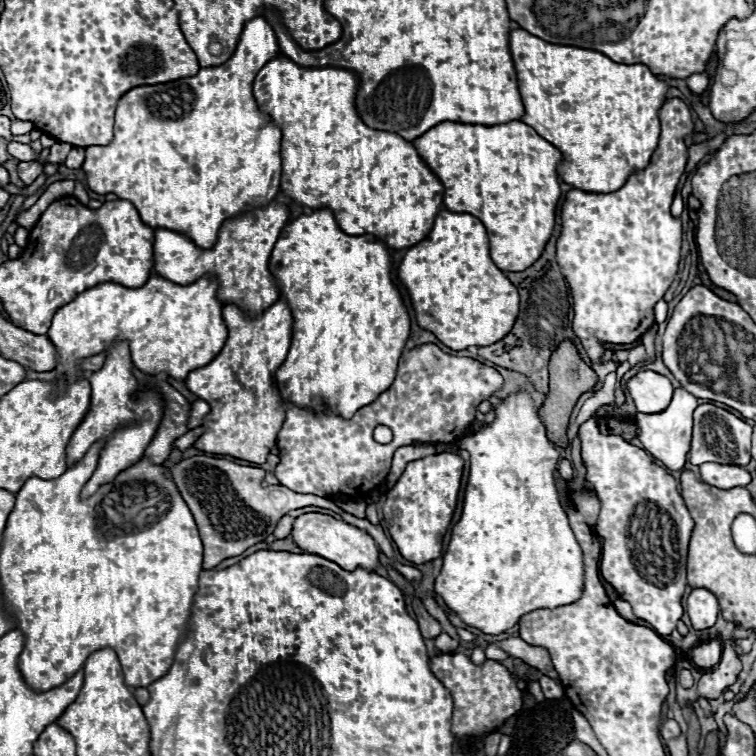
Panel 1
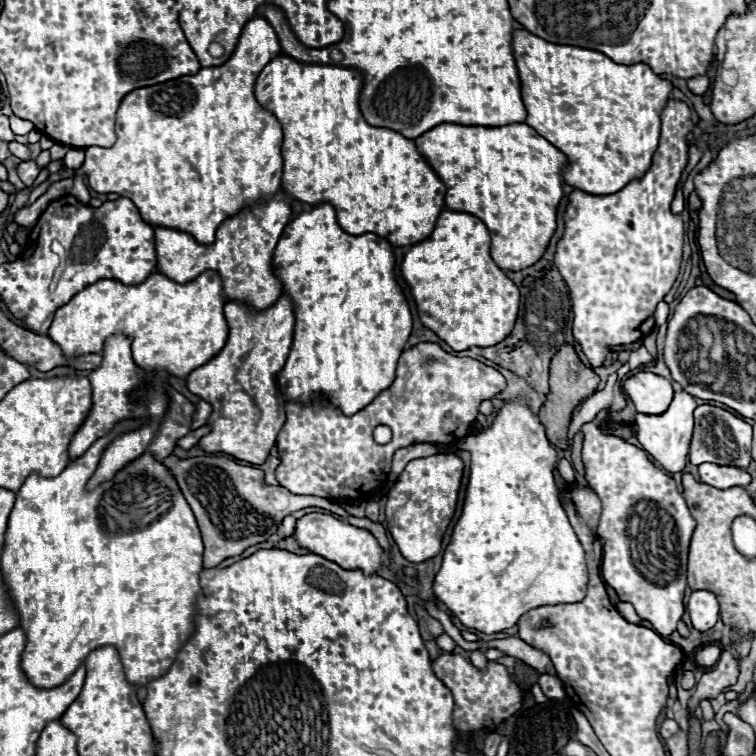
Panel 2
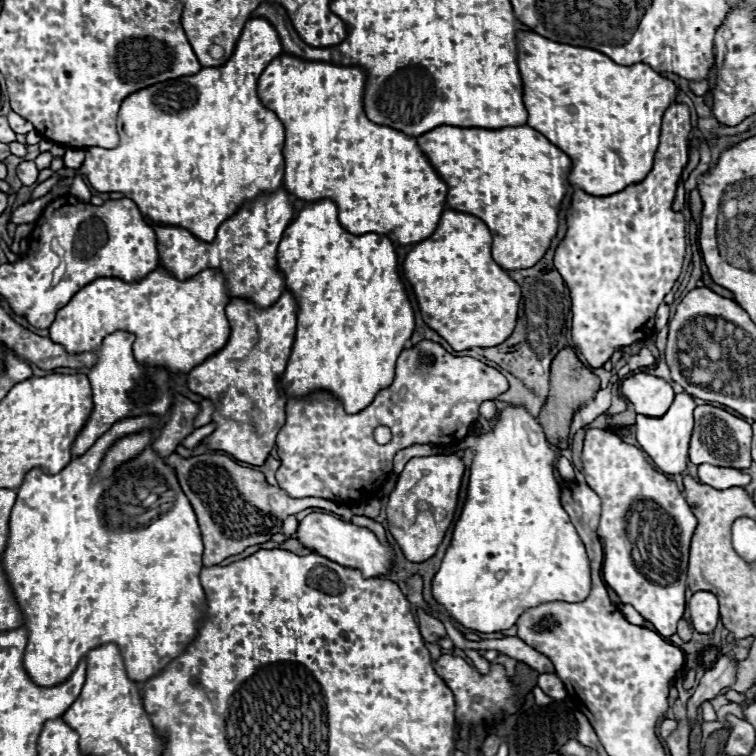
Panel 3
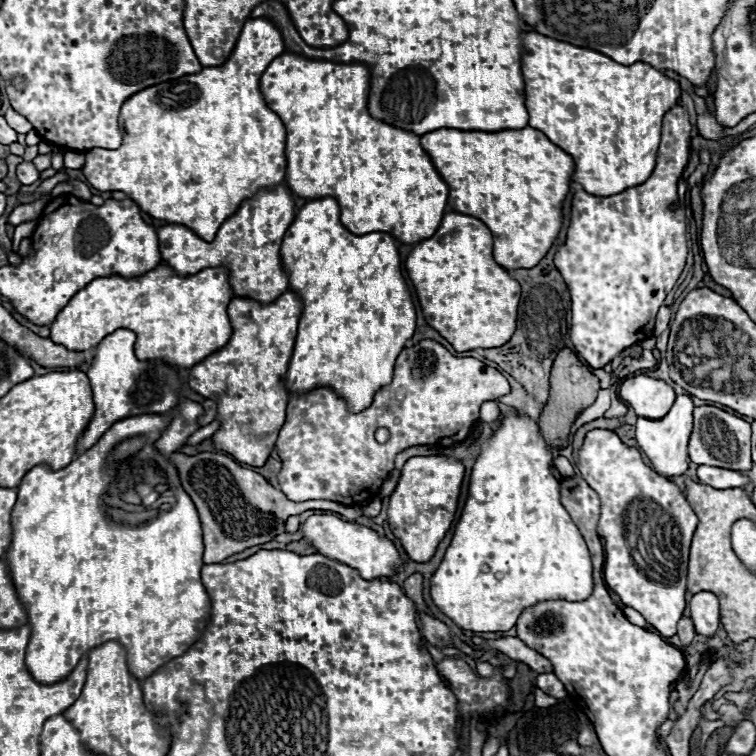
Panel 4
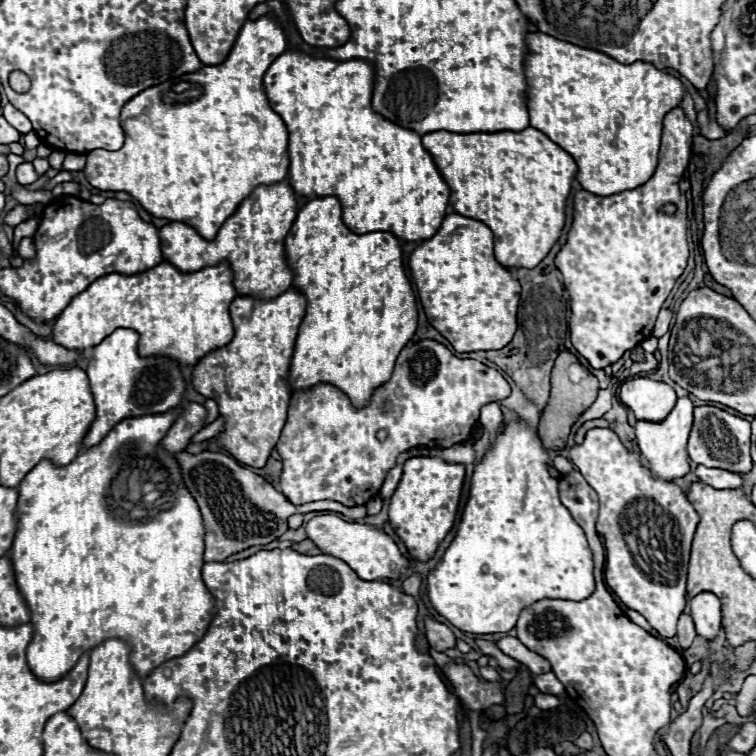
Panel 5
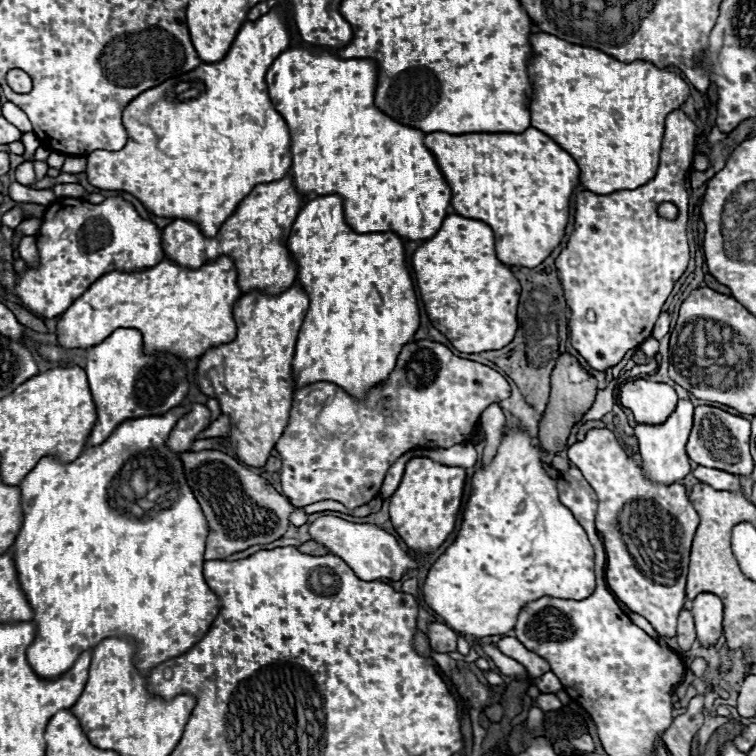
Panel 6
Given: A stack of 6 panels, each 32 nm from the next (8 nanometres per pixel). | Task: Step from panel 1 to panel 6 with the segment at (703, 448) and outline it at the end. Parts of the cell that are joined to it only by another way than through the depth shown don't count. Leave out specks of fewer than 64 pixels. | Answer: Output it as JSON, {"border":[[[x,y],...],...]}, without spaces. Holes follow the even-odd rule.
{"border":[[[698,406],[694,408],[694,428],[690,432],[686,450],[690,460],[694,460],[696,464],[706,464],[708,468],[722,468],[728,472],[728,466],[740,466],[740,470],[736,470],[740,476],[748,476],[754,468],[752,456],[750,456],[750,422],[728,414],[720,408],[714,406]]]}

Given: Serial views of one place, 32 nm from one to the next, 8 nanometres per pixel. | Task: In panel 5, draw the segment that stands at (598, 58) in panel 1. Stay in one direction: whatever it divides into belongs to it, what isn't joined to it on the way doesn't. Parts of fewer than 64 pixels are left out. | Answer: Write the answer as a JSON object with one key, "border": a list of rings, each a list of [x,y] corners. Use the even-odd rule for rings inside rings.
{"border":[[[540,32],[526,34],[526,46],[524,74],[528,82],[530,126],[544,132],[576,160],[576,180],[586,192],[612,196],[642,186],[654,174],[658,164],[662,120],[672,108],[680,106],[682,96],[686,94],[682,82],[662,70],[656,70],[648,62],[620,64],[602,52],[578,48]]]}

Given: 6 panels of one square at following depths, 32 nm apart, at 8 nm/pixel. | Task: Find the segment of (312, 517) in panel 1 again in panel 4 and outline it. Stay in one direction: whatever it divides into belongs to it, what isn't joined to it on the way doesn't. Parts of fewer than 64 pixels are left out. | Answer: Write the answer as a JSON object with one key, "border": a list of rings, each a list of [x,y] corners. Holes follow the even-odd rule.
{"border":[[[314,514],[302,522],[300,530],[302,530],[302,540],[314,546],[322,556],[328,556],[332,560],[338,560],[358,570],[360,576],[366,580],[380,578],[380,576],[394,576],[396,568],[402,564],[394,544],[388,538],[380,538],[368,526],[346,522],[332,514]]]}

